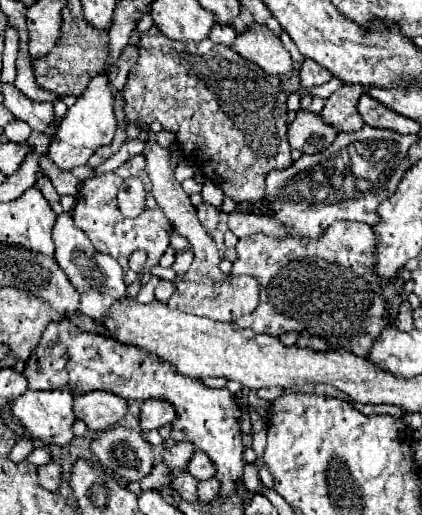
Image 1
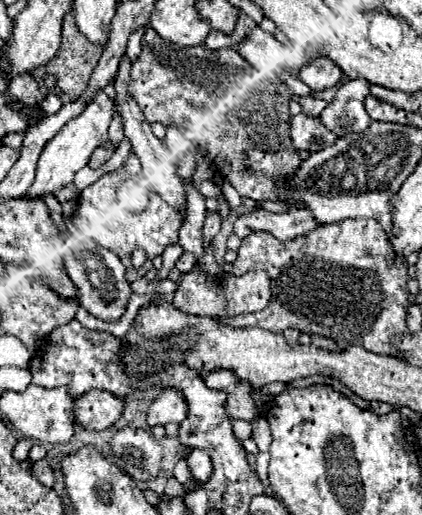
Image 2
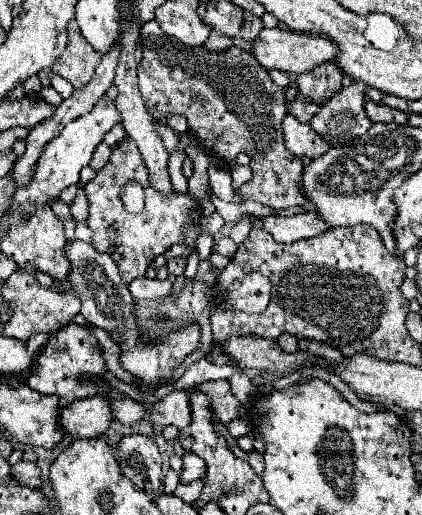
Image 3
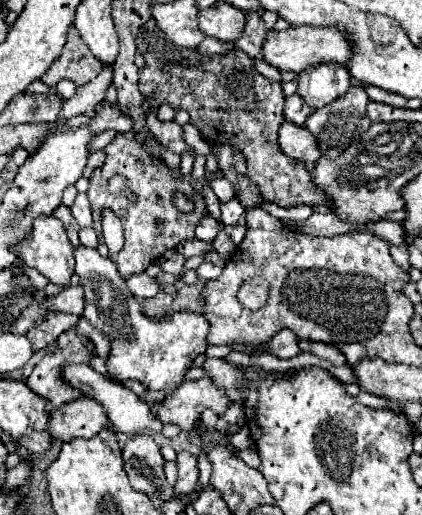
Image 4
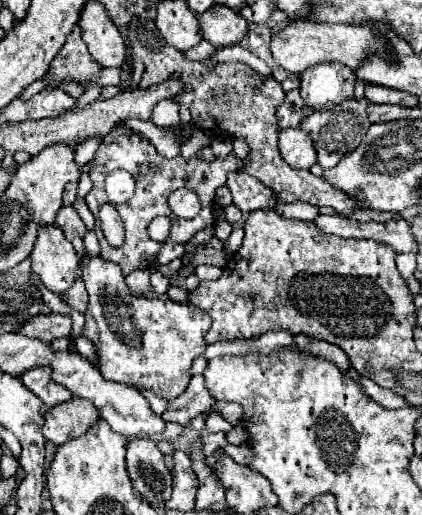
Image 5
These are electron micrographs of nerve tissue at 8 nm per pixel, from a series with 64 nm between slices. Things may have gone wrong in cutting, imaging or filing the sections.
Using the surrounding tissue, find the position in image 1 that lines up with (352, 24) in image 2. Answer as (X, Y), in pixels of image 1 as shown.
(350, 29)

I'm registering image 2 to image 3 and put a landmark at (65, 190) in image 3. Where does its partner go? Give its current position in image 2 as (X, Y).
(62, 193)

